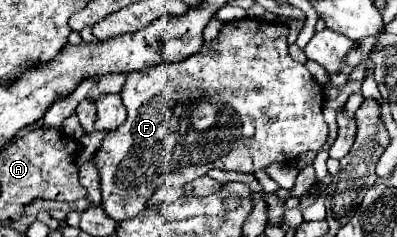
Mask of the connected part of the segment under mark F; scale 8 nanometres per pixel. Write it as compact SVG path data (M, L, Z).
M238 19L238 21L230 21L224 23L224 27L220 29L218 37L212 41L206 41L198 53L190 55L184 61L178 63L166 63L166 65L154 65L148 67L144 71L134 71L128 75L124 87L122 87L122 103L128 111L126 121L110 131L104 139L102 139L102 147L96 153L96 165L100 169L100 183L102 183L102 207L104 211L116 219L116 221L124 221L130 219L134 215L138 215L140 211L146 209L146 201L148 197L160 189L162 185L172 185L172 187L182 187L190 181L194 181L196 177L206 175L208 169L224 169L224 171L242 171L242 173L256 173L256 171L264 171L266 167L270 167L272 163L290 163L294 161L298 155L306 153L306 151L320 151L324 147L324 143L328 141L328 125L322 117L322 103L324 103L324 89L322 85L316 83L316 79L310 75L310 71L296 63L290 55L288 55L288 25L282 23L264 23L264 21L256 21L256 19Z

